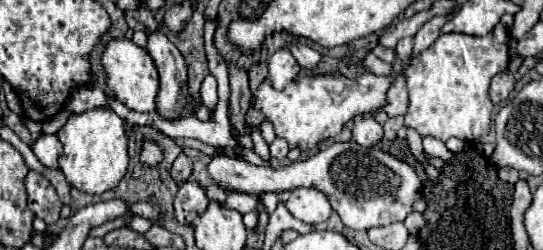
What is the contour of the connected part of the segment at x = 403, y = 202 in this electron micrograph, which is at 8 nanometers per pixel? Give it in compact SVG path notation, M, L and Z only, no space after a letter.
M356 141L332 143L306 161L296 161L282 169L256 167L240 157L216 155L208 163L208 175L228 193L238 191L260 195L270 191L290 191L296 187L314 187L330 199L332 209L350 229L370 229L394 221L404 221L412 211L412 203L422 197L422 183L408 163L376 147L362 147Z

